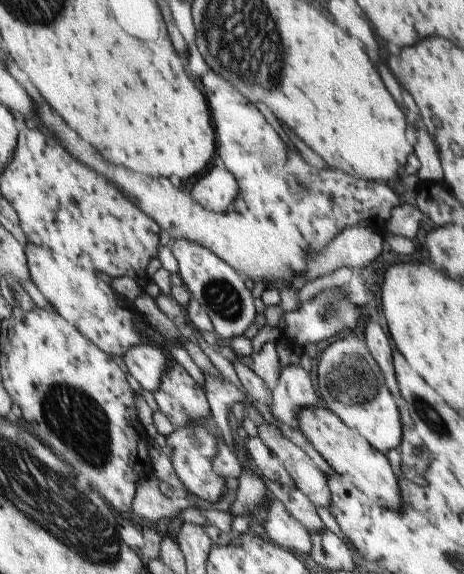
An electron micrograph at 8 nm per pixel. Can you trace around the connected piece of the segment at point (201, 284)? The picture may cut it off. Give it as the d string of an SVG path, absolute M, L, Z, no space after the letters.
M186 239L167 240L179 262L180 274L193 298L209 312L216 333L226 340L246 334L246 330L256 320L256 302L251 290L246 286L246 279L238 274L217 253Z

